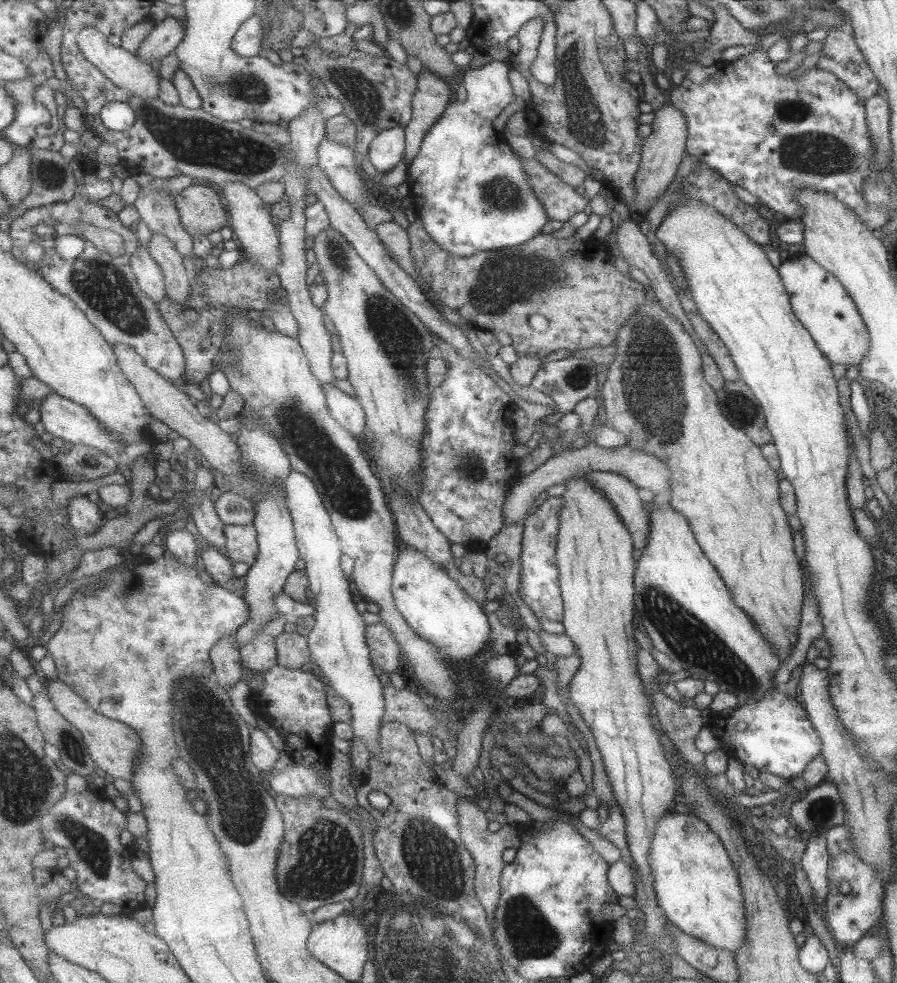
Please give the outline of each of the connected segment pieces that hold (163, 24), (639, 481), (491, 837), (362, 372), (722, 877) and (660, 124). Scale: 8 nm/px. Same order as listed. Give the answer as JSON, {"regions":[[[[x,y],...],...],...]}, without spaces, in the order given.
{"regions":[[[[167,16],[158,23],[151,34],[143,41],[136,55],[145,62],[162,60],[176,52],[177,47],[185,40],[186,34],[186,21]]],[[[589,441],[589,443],[587,442],[586,445],[579,449],[566,450],[565,452],[560,452],[557,456],[548,458],[535,470],[521,477],[517,484],[513,485],[508,498],[505,499],[502,526],[522,522],[527,512],[533,508],[533,503],[542,497],[543,492],[549,486],[561,484],[568,480],[568,478],[576,476],[576,474],[585,474],[592,470],[612,472],[622,476],[638,489],[645,488],[645,490],[649,490],[656,498],[660,497],[661,499],[668,500],[670,497],[670,470],[662,460],[642,450],[631,448],[627,444],[605,448]]],[[[459,797],[457,803],[458,813],[460,816],[461,836],[467,845],[469,852],[473,855],[476,863],[475,874],[475,893],[477,900],[484,906],[485,915],[488,916],[488,926],[494,928],[493,913],[495,913],[496,904],[500,897],[501,887],[499,884],[500,872],[502,871],[504,862],[502,852],[507,847],[516,848],[520,845],[520,839],[515,829],[506,827],[500,828],[498,831],[490,832],[487,829],[487,818],[473,801],[466,797]]],[[[329,226],[327,230],[323,230],[319,236],[314,239],[314,246],[312,250],[315,252],[316,260],[318,266],[320,267],[320,274],[324,277],[324,285],[328,290],[328,297],[326,302],[323,304],[323,310],[332,321],[334,326],[338,331],[338,334],[341,337],[341,344],[343,345],[343,353],[348,358],[348,369],[349,376],[348,380],[351,382],[356,397],[362,402],[366,412],[366,421],[369,432],[371,432],[374,437],[377,439],[377,442],[367,442],[368,449],[371,451],[371,454],[375,456],[375,462],[379,463],[380,471],[386,477],[387,482],[395,485],[400,491],[403,491],[408,497],[415,497],[418,499],[418,494],[422,489],[422,480],[420,476],[422,475],[423,468],[420,468],[421,455],[420,455],[420,444],[421,439],[425,437],[425,426],[427,426],[426,414],[429,404],[431,404],[432,399],[432,390],[433,388],[428,384],[426,370],[428,365],[428,360],[433,357],[437,357],[440,354],[438,346],[436,346],[439,337],[433,333],[430,328],[422,321],[417,313],[414,313],[410,308],[404,305],[404,302],[399,300],[381,280],[380,276],[377,276],[374,268],[369,266],[369,263],[357,252],[356,246],[339,230],[335,230],[333,226]]],[[[671,810],[658,820],[656,831],[650,840],[648,852],[654,893],[657,906],[661,908],[667,921],[673,923],[681,932],[689,935],[711,948],[735,954],[744,944],[746,935],[744,900],[731,859],[719,837],[691,812],[677,813]]],[[[667,102],[655,111],[650,134],[644,138],[640,150],[640,162],[637,172],[633,176],[633,187],[635,187],[635,199],[638,202],[652,202],[666,190],[667,186],[675,178],[677,167],[684,156],[687,127],[684,116],[679,110]]]]}

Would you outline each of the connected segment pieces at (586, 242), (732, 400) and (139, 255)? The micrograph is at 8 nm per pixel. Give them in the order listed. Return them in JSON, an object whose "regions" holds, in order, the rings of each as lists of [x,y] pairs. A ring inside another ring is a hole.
{"regions":[[[[420,218],[415,219],[407,231],[411,254],[419,266],[420,274],[438,299],[451,309],[457,310],[475,328],[495,333],[500,330],[506,332],[511,339],[510,345],[518,356],[531,355],[541,359],[558,348],[578,351],[606,347],[610,342],[614,342],[618,330],[645,301],[646,292],[643,286],[617,271],[613,267],[613,256],[608,253],[608,246],[592,237],[581,240],[575,240],[572,236],[555,239],[544,232],[511,248],[499,248],[462,257],[448,253],[425,230],[424,222]],[[531,314],[541,314],[547,319],[545,331],[535,331],[529,327],[527,318]]],[[[740,378],[724,380],[722,387],[715,391],[715,396],[719,410],[728,417],[729,424],[741,430],[758,447],[772,442],[762,408]]],[[[140,246],[132,256],[132,269],[137,273],[138,285],[158,304],[168,297],[166,276],[161,265],[146,246]]]]}

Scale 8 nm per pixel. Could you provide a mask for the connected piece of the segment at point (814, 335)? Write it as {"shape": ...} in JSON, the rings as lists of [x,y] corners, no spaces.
{"shape":[[[792,254],[784,262],[780,262],[778,267],[778,275],[781,278],[781,283],[785,288],[785,292],[789,296],[790,307],[792,313],[797,317],[797,320],[809,332],[815,346],[821,351],[831,364],[843,364],[846,368],[853,364],[860,364],[869,349],[869,335],[862,321],[855,303],[843,286],[834,278],[834,276],[821,268],[810,256],[806,254]]]}

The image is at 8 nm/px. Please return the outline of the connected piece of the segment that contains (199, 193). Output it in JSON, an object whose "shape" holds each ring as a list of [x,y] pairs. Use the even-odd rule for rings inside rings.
{"shape":[[[195,182],[175,196],[176,206],[178,207],[183,227],[193,237],[208,235],[227,226],[230,218],[228,216],[229,212],[227,213],[227,207],[223,206],[224,201],[224,196],[220,196],[219,192],[215,192],[213,188],[209,188],[204,183]]]}

